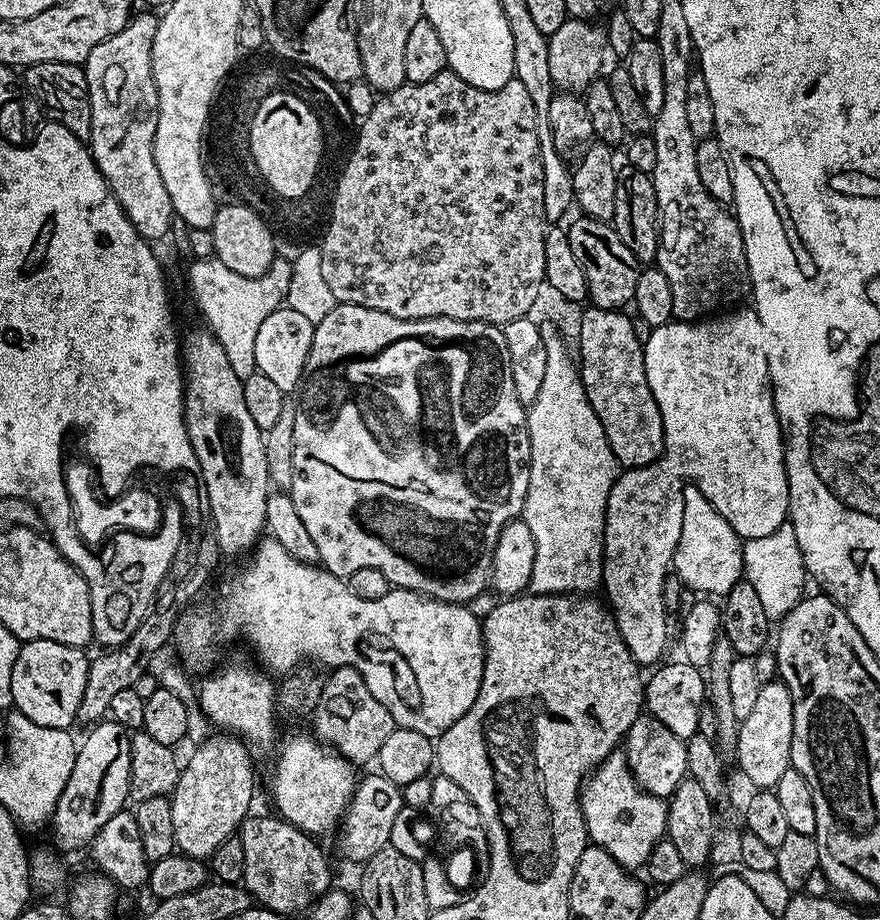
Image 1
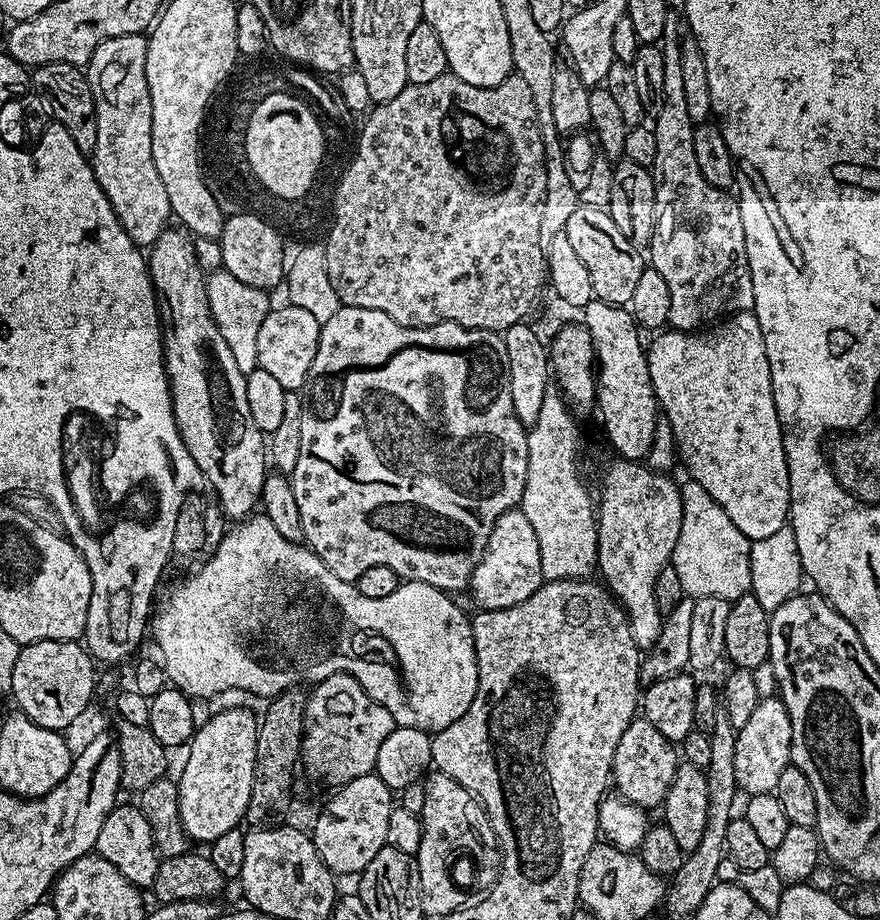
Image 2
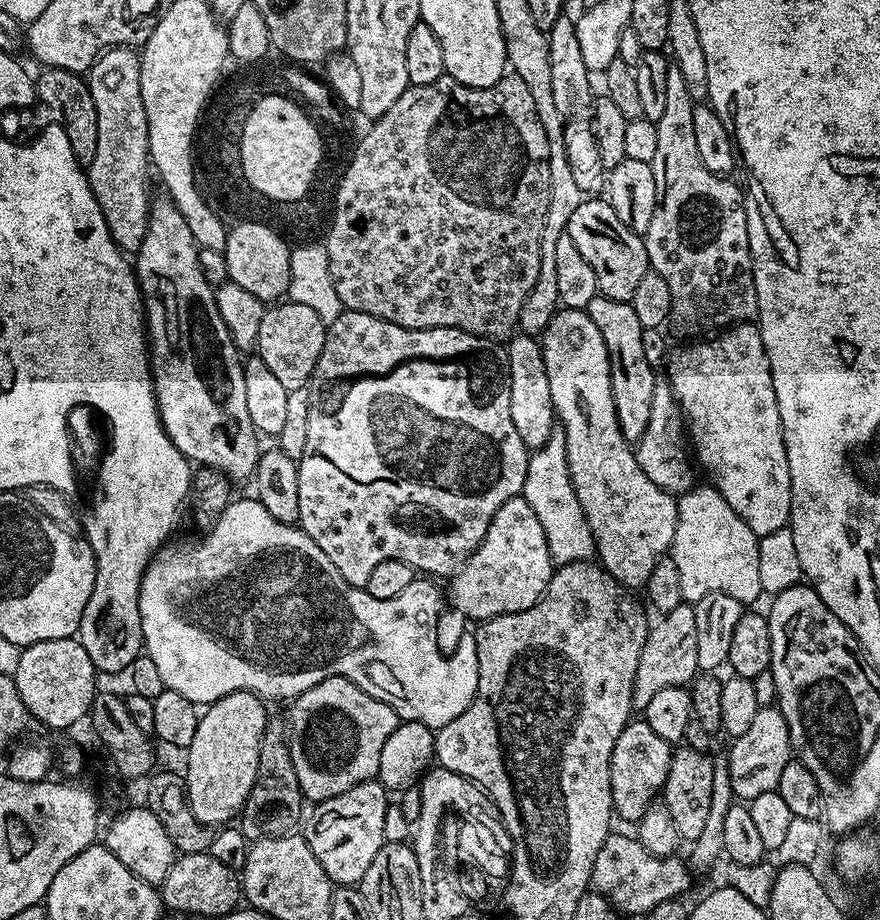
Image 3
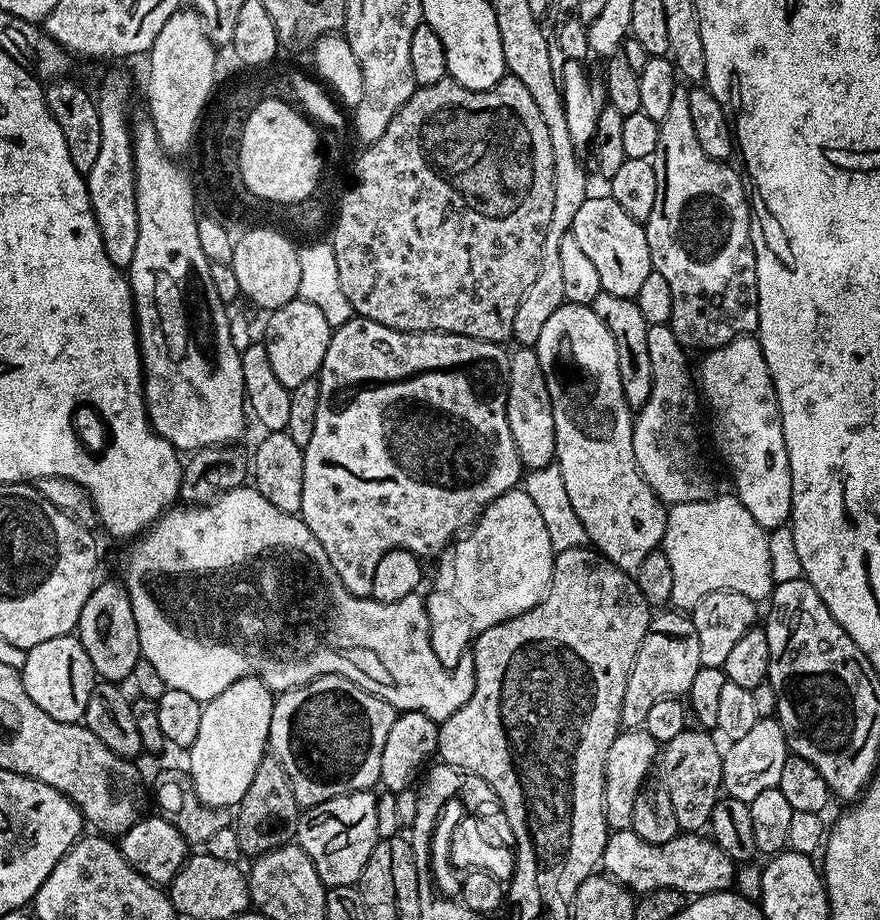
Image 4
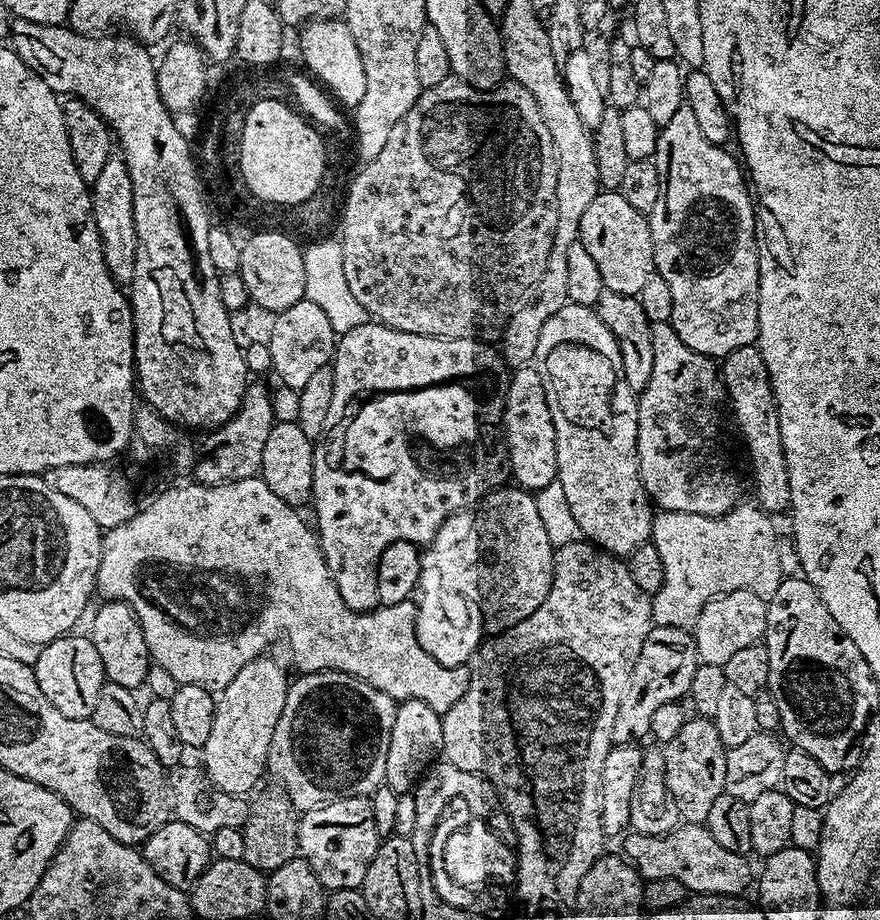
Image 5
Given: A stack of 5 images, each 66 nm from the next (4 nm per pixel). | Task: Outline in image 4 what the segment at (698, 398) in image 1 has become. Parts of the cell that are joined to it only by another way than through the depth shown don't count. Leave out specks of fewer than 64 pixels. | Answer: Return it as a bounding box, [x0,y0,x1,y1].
[698,335,792,530]

